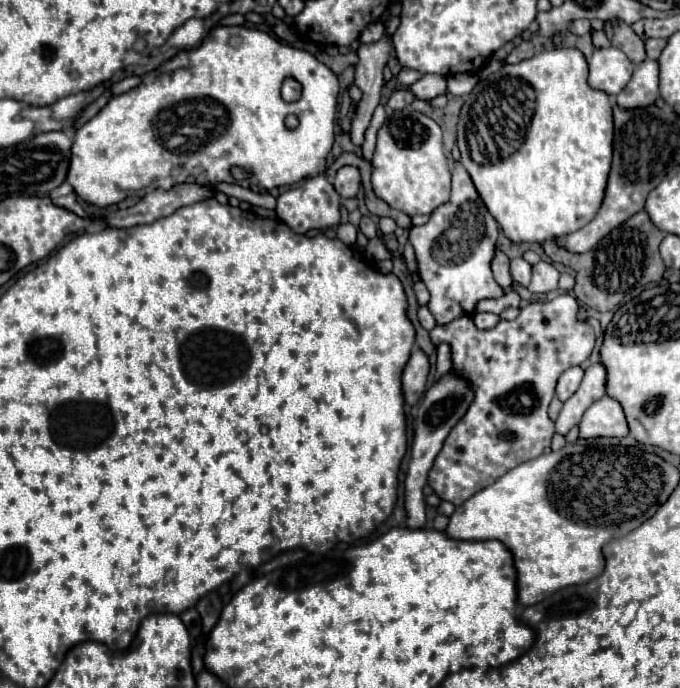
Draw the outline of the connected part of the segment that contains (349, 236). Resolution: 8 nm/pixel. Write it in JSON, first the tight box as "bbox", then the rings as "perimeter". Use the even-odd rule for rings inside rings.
{"bbox":[337,223,357,245],"perimeter":[[[345,223],[345,225],[339,225],[339,227],[337,227],[337,237],[339,237],[345,245],[353,245],[353,243],[355,243],[355,235],[357,235],[357,229],[355,229],[351,223]]]}

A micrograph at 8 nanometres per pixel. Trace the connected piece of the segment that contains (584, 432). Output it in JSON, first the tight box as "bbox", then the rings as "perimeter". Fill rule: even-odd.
{"bbox":[579,397,627,439],"perimeter":[[[601,397],[593,403],[581,423],[579,423],[579,439],[593,439],[593,437],[627,437],[627,421],[623,415],[621,405],[611,397]]]}

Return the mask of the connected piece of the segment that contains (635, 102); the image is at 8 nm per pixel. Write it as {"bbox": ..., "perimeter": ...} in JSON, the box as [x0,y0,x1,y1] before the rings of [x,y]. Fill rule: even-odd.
{"bbox":[615,59,659,109],"perimeter":[[[645,59],[641,65],[637,65],[631,81],[625,85],[625,89],[615,97],[615,103],[621,109],[641,109],[655,103],[659,91],[657,91],[657,75],[659,65],[657,61]]]}

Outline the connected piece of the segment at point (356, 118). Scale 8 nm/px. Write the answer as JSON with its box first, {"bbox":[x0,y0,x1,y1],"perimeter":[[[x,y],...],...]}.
{"bbox":[349,31,391,145],"perimeter":[[[385,31],[383,37],[375,43],[361,43],[357,53],[359,53],[359,63],[355,65],[355,85],[361,89],[363,97],[355,107],[355,115],[351,119],[351,131],[349,137],[353,145],[363,145],[365,141],[365,131],[371,123],[373,111],[379,105],[381,99],[381,87],[383,87],[383,69],[389,61],[391,53],[391,35]]]}

